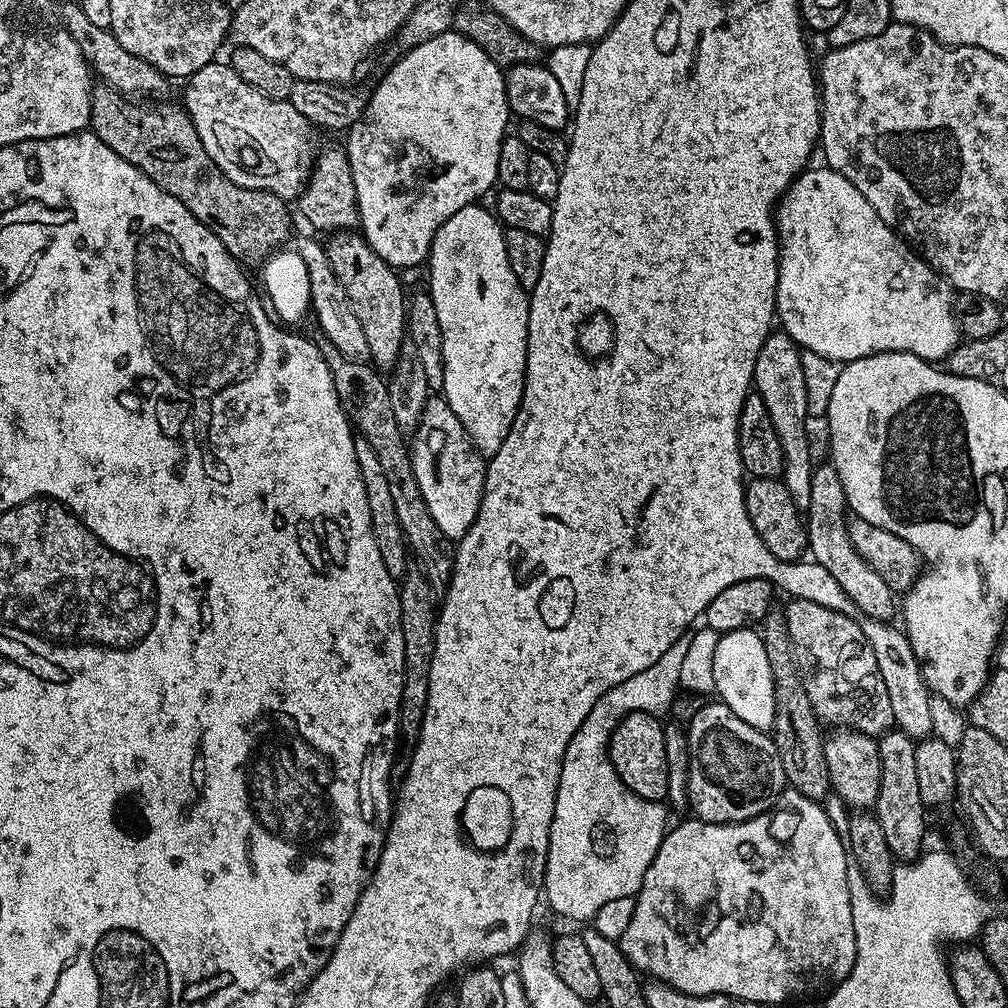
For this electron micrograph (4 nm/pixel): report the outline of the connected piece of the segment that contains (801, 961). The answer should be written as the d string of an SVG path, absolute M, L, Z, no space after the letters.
M792 794L783 804L765 815L743 820L741 824L706 824L703 820L689 818L676 829L673 827L665 831L658 843L658 854L654 854L654 862L650 862L642 886L635 895L636 905L630 926L626 926L626 932L618 941L624 957L632 963L637 973L645 977L653 976L653 981L673 988L674 991L684 992L687 996L736 996L740 1000L762 1002L765 1006L780 1004L787 996L804 996L819 988L827 989L845 980L856 961L854 918L848 885L849 849L817 801Z

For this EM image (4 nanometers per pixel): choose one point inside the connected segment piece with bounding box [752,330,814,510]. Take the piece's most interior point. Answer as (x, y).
(777, 377)

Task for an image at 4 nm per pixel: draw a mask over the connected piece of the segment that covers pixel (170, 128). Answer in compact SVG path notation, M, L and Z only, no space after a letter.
M101 87L91 89L91 131L102 138L114 154L126 158L126 162L140 168L159 188L178 198L196 220L201 220L219 238L235 260L244 266L260 266L288 244L288 235L292 232L289 205L272 192L243 188L230 182L206 154L183 107L168 104L164 112L160 108L139 108L136 104L127 104L124 101L127 99L115 88Z

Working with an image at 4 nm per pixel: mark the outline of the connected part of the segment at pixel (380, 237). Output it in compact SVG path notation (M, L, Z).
M447 30L440 36L432 37L429 41L414 45L405 51L401 60L385 74L380 80L380 85L372 92L372 97L367 97L363 105L362 115L351 127L347 129L348 144L346 151L350 170L354 174L354 186L356 187L356 210L358 213L358 224L362 229L362 235L368 241L368 245L382 258L391 268L403 270L412 268L415 264L420 265L427 261L429 249L432 247L432 237L439 230L441 224L458 212L465 204L477 203L497 183L498 162L500 145L498 138L505 135L508 120L510 121L510 109L508 107L508 95L504 89L504 81L501 79L501 65L489 61L479 48L475 47L470 38L457 35L455 31Z

